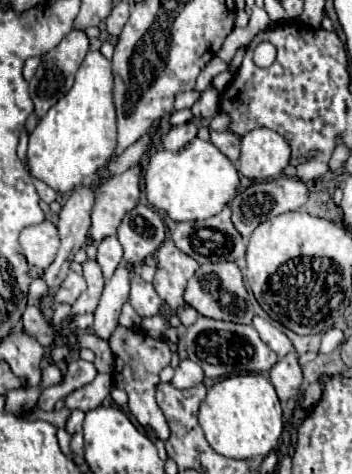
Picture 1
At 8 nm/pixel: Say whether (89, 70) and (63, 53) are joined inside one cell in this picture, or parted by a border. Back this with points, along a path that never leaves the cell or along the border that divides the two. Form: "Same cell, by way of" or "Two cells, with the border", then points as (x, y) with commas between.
Two cells, with the border (49, 109), (59, 101), (59, 98), (62, 98), (69, 92), (75, 81), (79, 66), (83, 63), (87, 52), (90, 51)

